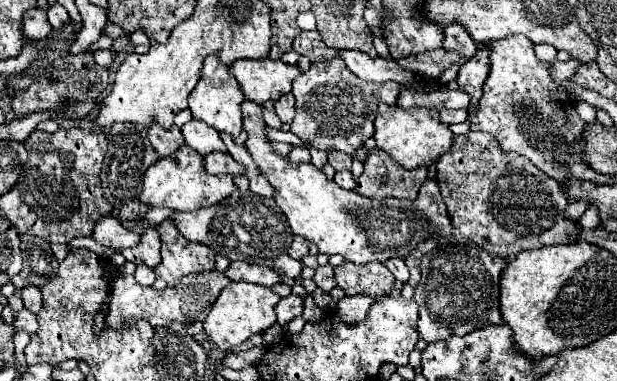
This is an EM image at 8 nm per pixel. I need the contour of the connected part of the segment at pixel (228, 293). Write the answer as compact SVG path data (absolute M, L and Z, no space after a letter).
M245 281L229 283L221 291L219 299L211 307L211 311L203 323L205 335L221 351L231 351L231 349L239 347L243 341L247 341L251 335L263 333L277 321L275 305L279 303L279 299L281 297L277 293L273 293L269 287L263 287L263 285L251 285Z

